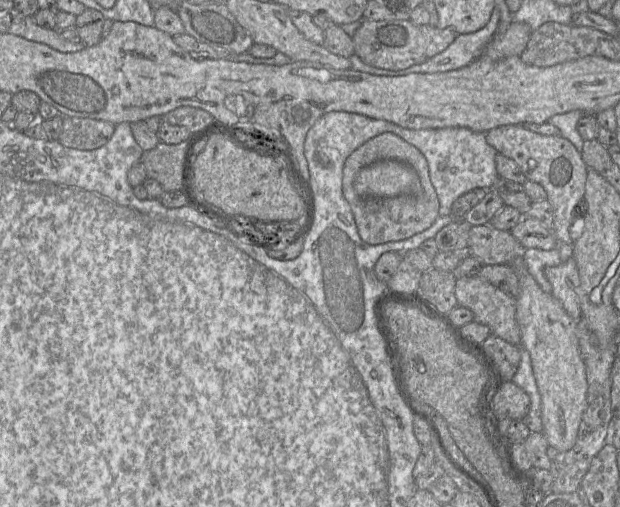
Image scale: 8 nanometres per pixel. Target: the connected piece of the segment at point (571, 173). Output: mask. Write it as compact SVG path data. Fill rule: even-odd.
M504 125L485 133L486 142L499 154L512 159L527 180L540 184L546 191L547 200L554 210L552 232L558 243L573 245L580 234L581 225L576 224L581 213L585 214L585 184L588 167L574 144L561 135L541 135L522 125ZM529 159L536 161L536 167L530 169Z

